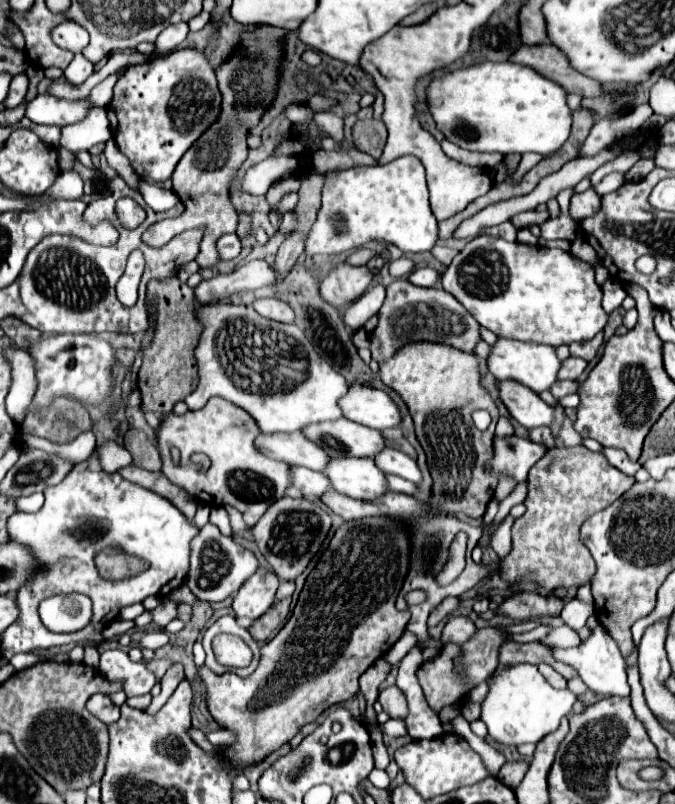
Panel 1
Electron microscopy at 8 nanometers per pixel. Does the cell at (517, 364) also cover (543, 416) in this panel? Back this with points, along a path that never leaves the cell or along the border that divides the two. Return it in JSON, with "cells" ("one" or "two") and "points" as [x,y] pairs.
{"cells":"two","points":[[499,381],[509,379],[517,380],[517,383],[522,383],[525,387],[531,388],[534,392],[539,393]]}

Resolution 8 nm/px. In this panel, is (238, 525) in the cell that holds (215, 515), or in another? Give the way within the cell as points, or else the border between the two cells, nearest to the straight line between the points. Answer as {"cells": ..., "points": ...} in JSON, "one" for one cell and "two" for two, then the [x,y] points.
{"cells":"two","points":[[223,507],[223,509],[226,510],[226,512],[228,513],[230,526],[232,527],[234,536]]}

